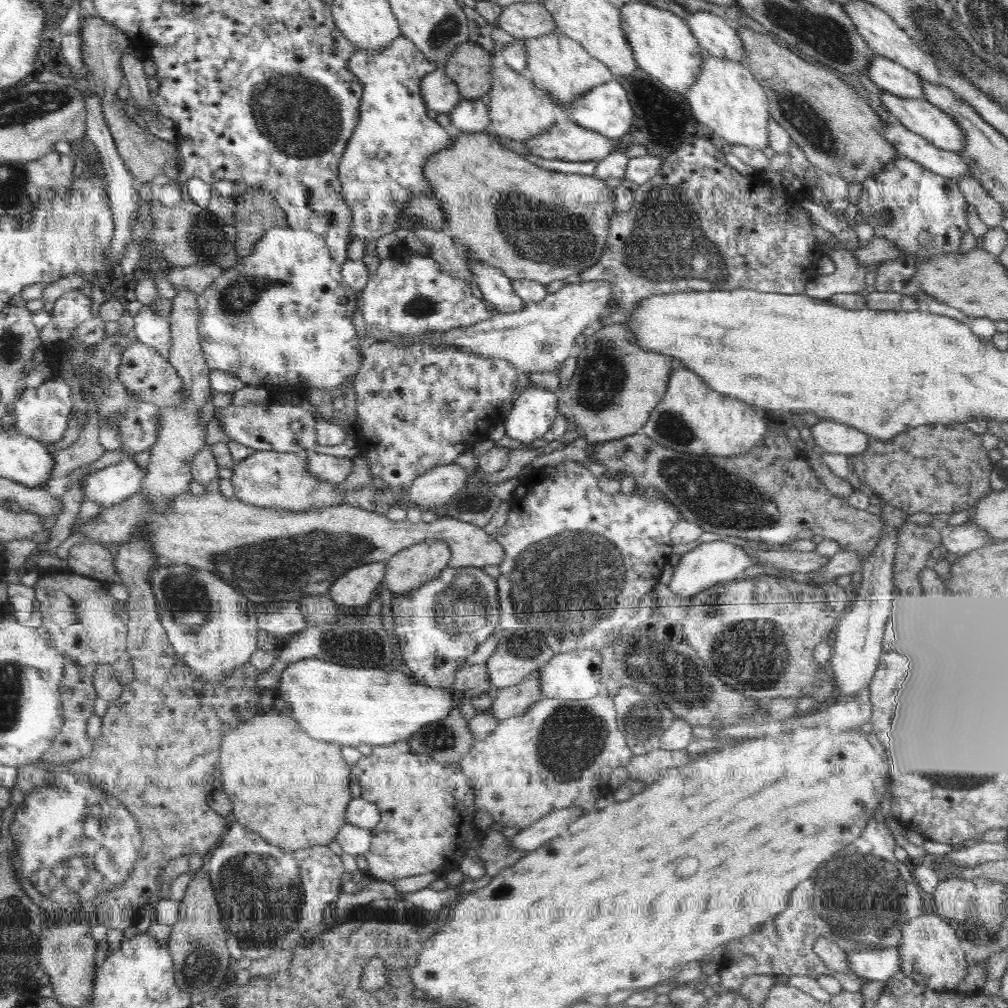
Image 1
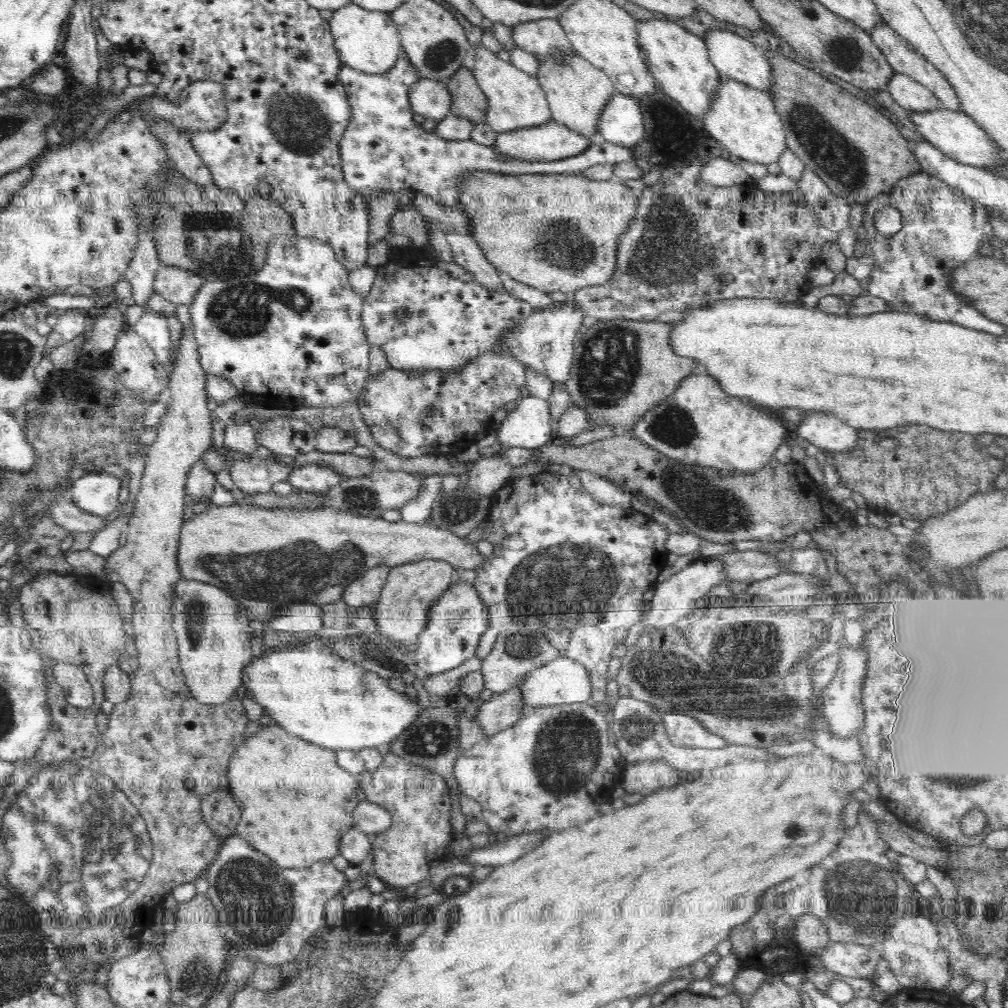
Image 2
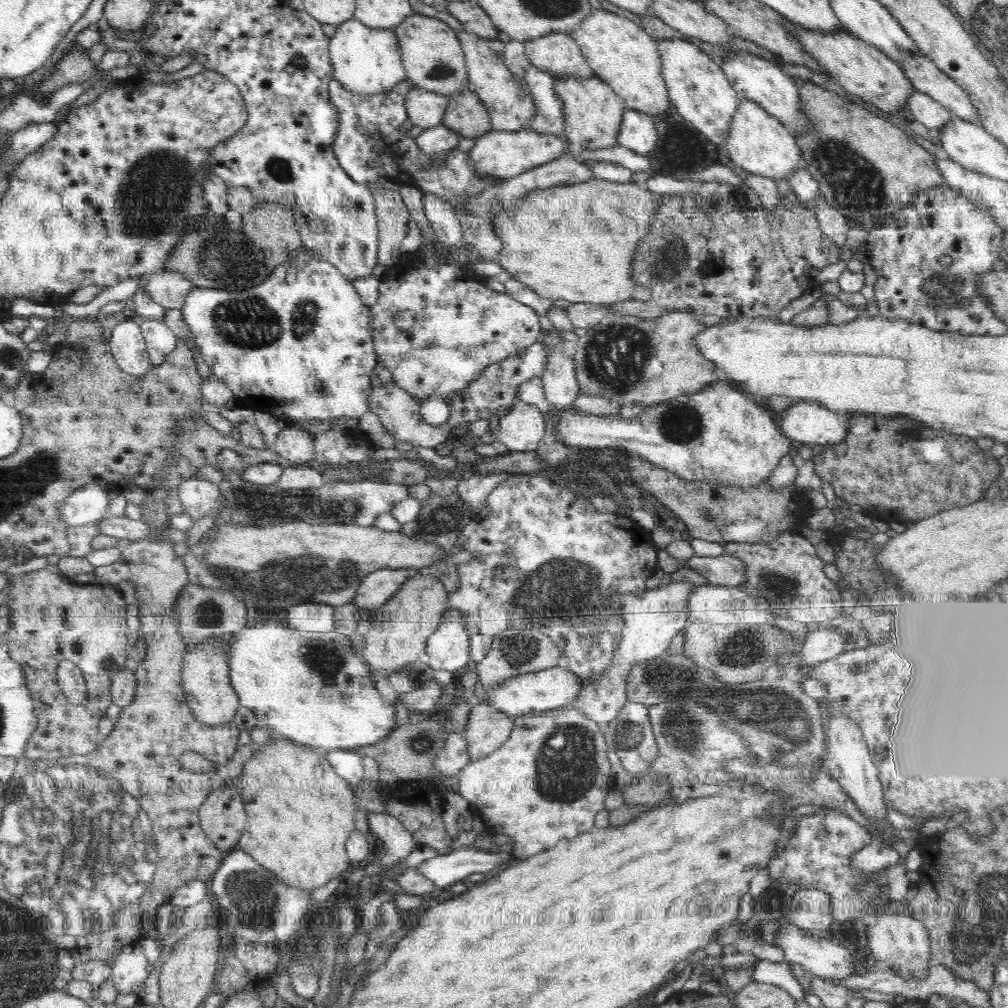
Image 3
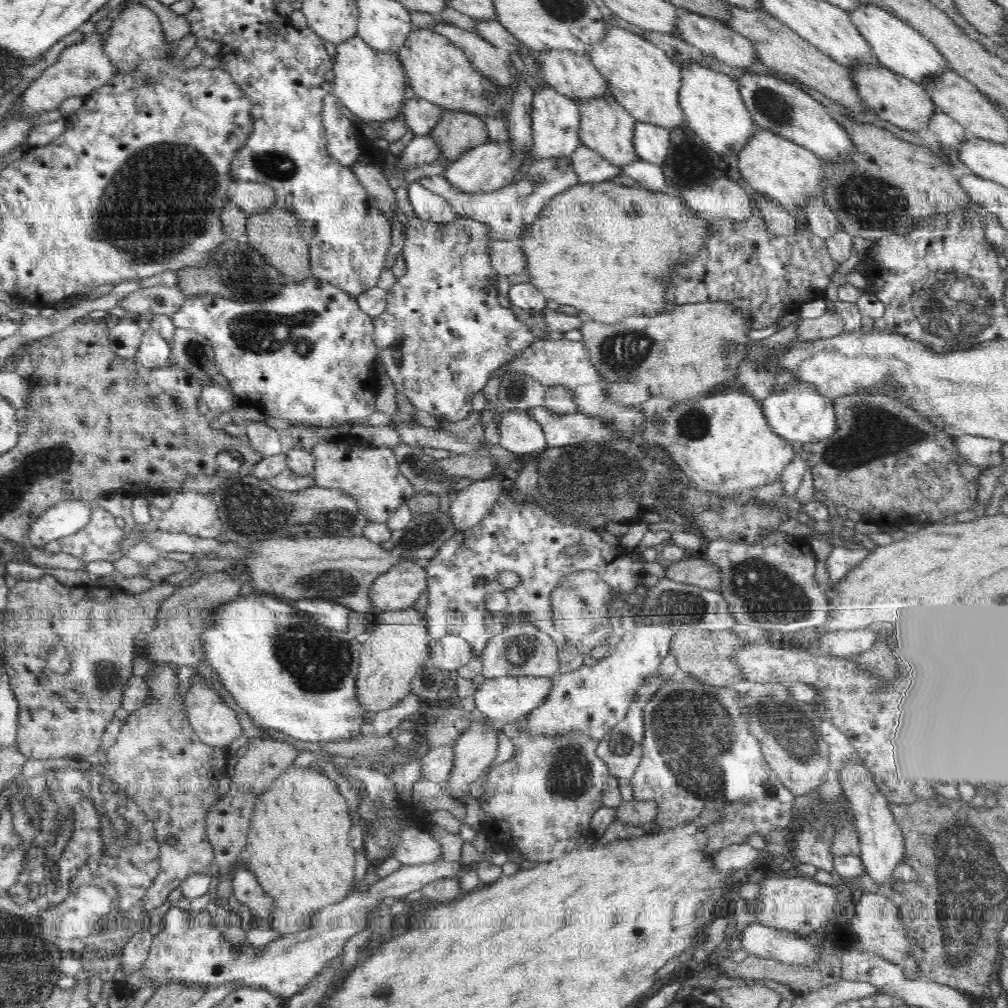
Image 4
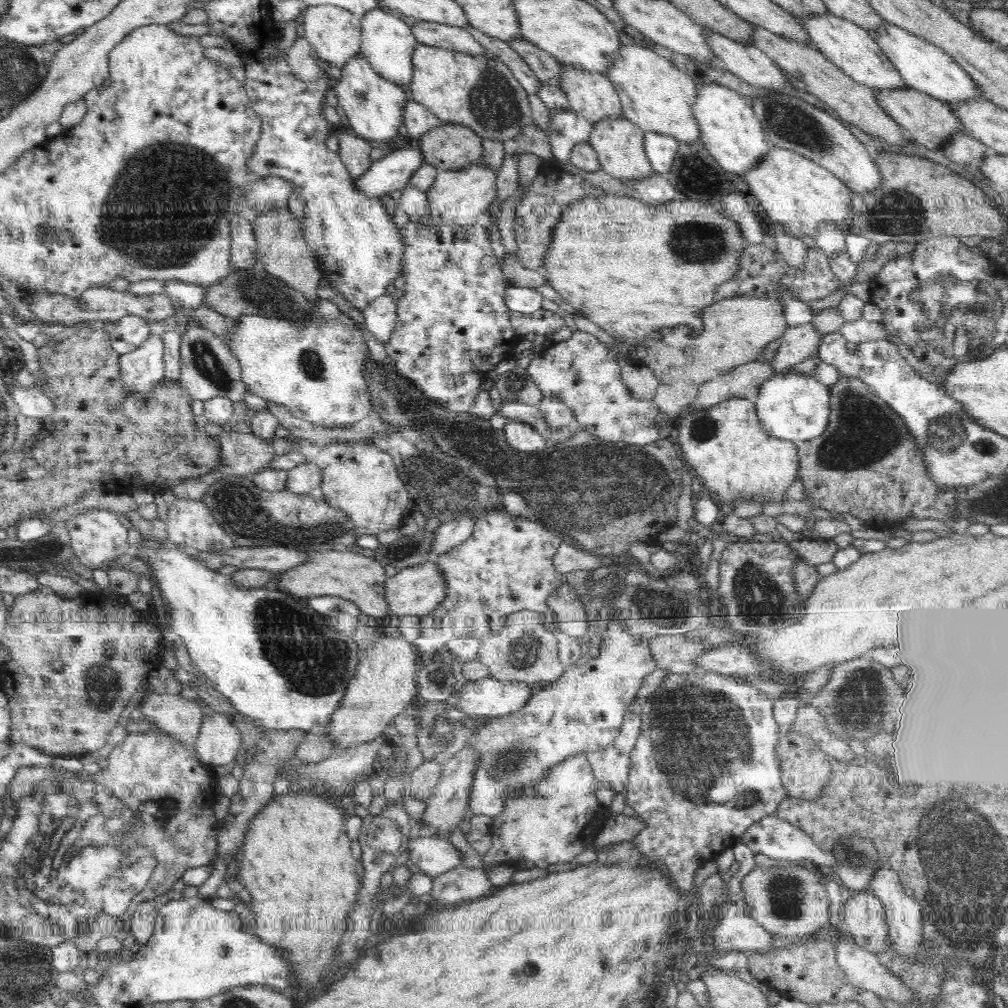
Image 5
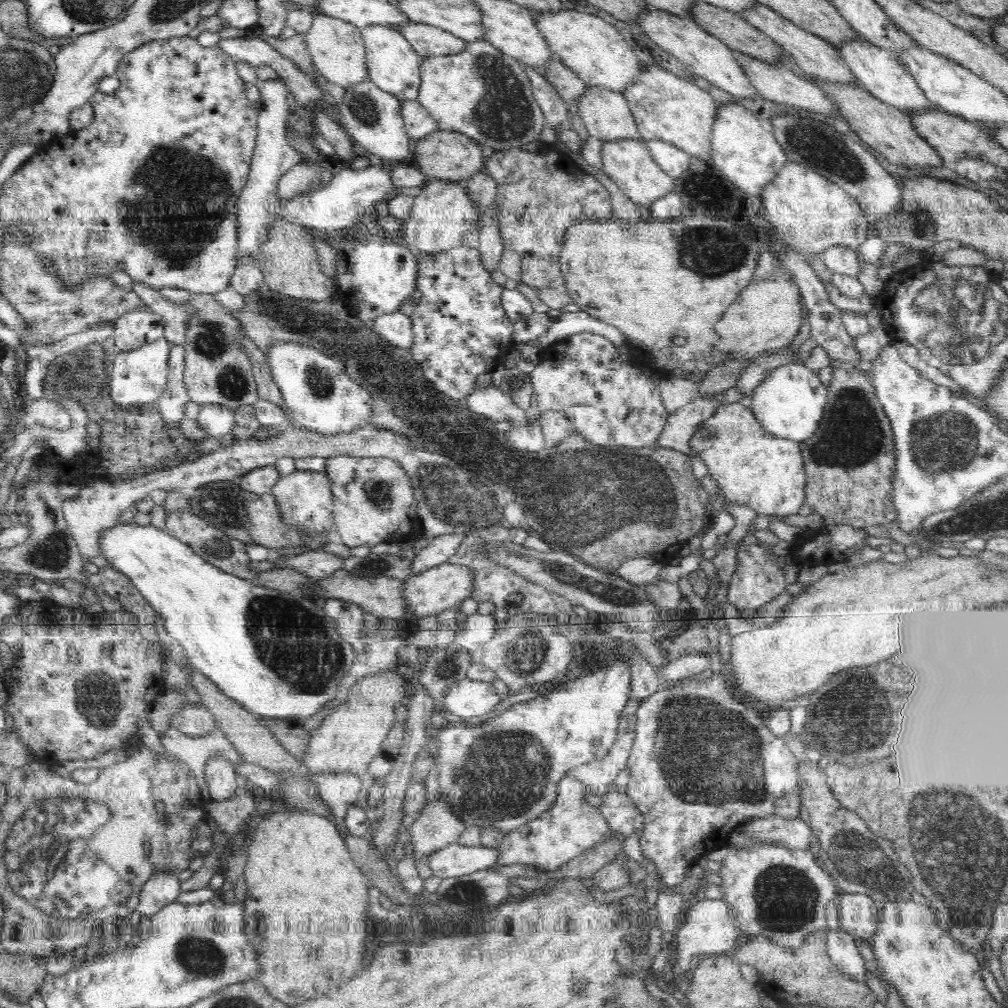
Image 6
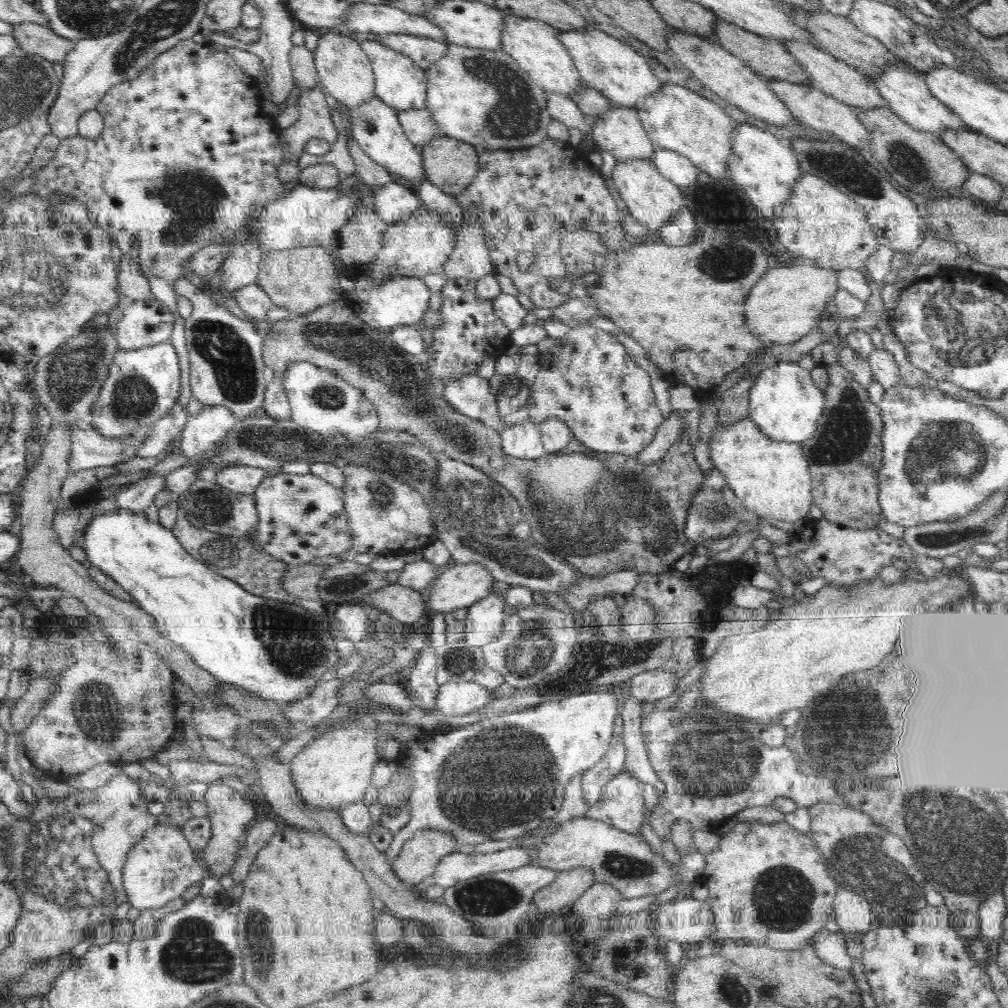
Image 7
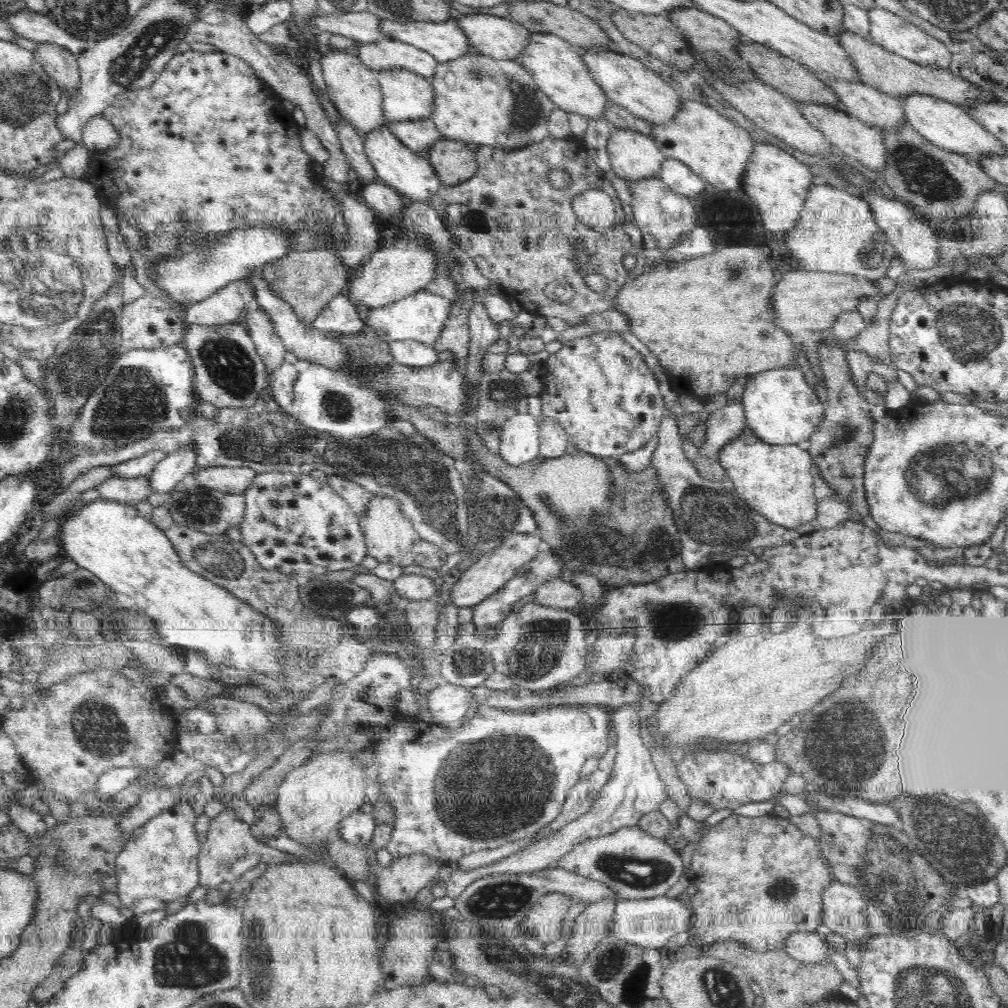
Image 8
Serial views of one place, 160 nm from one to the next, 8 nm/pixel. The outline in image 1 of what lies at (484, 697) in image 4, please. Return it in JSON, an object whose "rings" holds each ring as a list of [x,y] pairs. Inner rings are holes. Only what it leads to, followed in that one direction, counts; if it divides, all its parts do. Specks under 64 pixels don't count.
{"rings":[[[576,649],[566,653],[555,654],[539,669],[541,693],[545,698],[580,700],[594,698],[603,693],[601,686],[602,655],[595,649]]]}

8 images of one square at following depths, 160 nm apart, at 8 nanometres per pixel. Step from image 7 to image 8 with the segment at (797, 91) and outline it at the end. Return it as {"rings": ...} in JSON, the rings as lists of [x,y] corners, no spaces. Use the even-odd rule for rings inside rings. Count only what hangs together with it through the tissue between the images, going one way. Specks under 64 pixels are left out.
{"rings":[[[798,102],[796,106],[814,128],[820,129],[824,138],[834,146],[835,150],[841,150],[840,152],[842,154],[846,154],[848,157],[860,161],[864,167],[870,170],[879,170],[883,173],[884,169],[887,168],[886,147],[884,146],[882,132],[879,128],[872,127],[858,120],[848,112],[842,112],[841,110],[836,110],[823,104]]]}

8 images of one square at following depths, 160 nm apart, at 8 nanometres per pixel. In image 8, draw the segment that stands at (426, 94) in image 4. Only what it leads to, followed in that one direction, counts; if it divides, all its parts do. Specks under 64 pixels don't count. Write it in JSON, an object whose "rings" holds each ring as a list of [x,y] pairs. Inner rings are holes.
{"rings":[[[471,51],[459,60],[438,63],[430,82],[435,95],[432,119],[442,138],[474,142],[479,146],[523,149],[550,136],[548,116],[558,106],[540,91],[531,74],[520,63],[495,60]]]}

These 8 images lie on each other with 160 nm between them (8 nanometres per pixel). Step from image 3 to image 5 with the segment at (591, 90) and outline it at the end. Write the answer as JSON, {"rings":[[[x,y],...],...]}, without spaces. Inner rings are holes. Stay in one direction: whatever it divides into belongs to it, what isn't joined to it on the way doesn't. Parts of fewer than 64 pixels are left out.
{"rings":[[[625,117],[616,118],[616,120],[608,118],[608,120],[602,120],[592,126],[588,143],[597,153],[601,169],[610,176],[618,178],[624,186],[633,188],[640,180],[656,173],[648,161],[644,149],[644,134],[645,132],[640,127]]]}

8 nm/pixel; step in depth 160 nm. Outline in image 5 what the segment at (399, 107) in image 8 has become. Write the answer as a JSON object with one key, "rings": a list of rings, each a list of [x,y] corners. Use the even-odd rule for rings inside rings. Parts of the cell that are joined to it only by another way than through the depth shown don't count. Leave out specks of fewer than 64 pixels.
{"rings":[[[379,5],[361,18],[361,56],[370,63],[376,74],[406,90],[409,90],[412,83],[414,75],[412,56],[417,46],[412,28],[405,24],[404,20],[400,20],[395,12]]]}

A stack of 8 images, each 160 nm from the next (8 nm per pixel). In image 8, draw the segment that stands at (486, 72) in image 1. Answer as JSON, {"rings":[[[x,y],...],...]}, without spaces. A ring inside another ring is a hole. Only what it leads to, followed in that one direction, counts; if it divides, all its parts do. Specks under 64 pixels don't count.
{"rings":[[[441,138],[424,153],[441,185],[452,187],[471,179],[478,169],[475,153],[466,142]]]}

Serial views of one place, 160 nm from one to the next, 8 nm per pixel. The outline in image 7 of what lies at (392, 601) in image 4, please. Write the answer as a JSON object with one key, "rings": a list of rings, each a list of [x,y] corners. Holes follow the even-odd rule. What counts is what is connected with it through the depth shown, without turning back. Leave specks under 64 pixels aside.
{"rings":[[[451,564],[423,593],[428,614],[466,608],[490,594],[495,579],[482,564]]]}

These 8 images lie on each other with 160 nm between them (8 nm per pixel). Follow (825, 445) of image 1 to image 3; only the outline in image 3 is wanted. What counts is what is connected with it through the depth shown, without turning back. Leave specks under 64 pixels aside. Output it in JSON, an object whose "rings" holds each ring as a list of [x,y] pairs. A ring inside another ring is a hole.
{"rings":[[[802,399],[775,416],[786,437],[810,446],[838,444],[847,435],[846,422],[818,402]]]}

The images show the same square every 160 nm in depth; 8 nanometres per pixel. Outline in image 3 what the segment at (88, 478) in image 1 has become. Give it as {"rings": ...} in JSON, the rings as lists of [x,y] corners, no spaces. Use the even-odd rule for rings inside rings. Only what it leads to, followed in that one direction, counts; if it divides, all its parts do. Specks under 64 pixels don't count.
{"rings":[[[84,484],[60,506],[60,521],[68,527],[100,522],[109,515],[111,490],[99,484]]]}

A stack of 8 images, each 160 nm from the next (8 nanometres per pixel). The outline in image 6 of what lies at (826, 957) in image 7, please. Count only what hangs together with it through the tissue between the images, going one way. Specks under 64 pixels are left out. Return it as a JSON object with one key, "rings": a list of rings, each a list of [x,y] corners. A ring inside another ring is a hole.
{"rings":[[[827,929],[827,955],[834,963],[834,966],[841,970],[845,976],[857,982],[866,982],[866,972],[864,959],[856,948],[856,938],[840,929]]]}

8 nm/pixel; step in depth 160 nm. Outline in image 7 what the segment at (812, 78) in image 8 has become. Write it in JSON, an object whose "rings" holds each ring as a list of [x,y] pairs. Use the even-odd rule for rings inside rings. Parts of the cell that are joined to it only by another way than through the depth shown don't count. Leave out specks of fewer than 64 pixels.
{"rings":[[[717,20],[715,40],[725,50],[747,63],[747,66],[759,77],[786,81],[796,85],[812,86],[806,71],[791,56],[787,48],[776,39],[764,38],[752,32],[744,31],[742,28],[736,27],[736,25],[728,25],[724,21]]]}

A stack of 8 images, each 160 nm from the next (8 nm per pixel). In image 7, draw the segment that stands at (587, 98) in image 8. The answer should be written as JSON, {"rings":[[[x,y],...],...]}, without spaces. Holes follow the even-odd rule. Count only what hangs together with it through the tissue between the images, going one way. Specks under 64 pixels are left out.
{"rings":[[[505,14],[502,51],[516,60],[520,68],[532,78],[532,83],[544,89],[545,93],[554,93],[570,99],[575,93],[586,89],[587,84],[583,82],[572,58],[557,38],[557,32],[540,20]]]}

